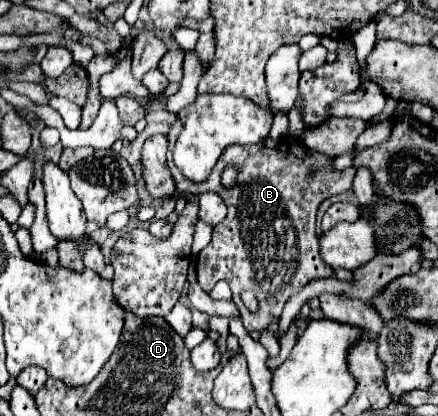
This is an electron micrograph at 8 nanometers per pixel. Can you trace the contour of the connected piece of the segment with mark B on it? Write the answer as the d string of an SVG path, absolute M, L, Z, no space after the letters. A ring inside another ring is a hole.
M174 122L171 132L167 135L169 146L166 158L169 170L174 178L174 182L176 182L176 196L191 198L192 195L200 195L202 192L214 190L224 200L224 204L228 206L226 218L218 226L214 226L212 242L196 258L198 284L200 284L200 288L204 292L210 294L210 290L214 288L216 282L226 280L230 284L230 290L232 290L232 300L236 302L236 306L238 306L238 310L242 314L244 328L248 332L252 332L252 330L262 332L262 330L266 330L270 326L270 322L278 320L278 316L280 316L280 312L282 312L288 296L300 292L300 288L304 288L304 284L308 284L310 280L334 276L334 270L328 268L328 264L324 264L324 260L320 260L320 244L318 244L318 234L316 234L316 208L320 206L320 202L324 198L330 198L334 194L348 192L352 188L352 180L354 180L356 170L350 166L350 168L346 168L342 172L336 172L330 166L332 164L332 158L330 156L310 152L304 146L302 146L302 152L298 152L298 154L270 150L264 144L254 144L254 146L228 146L224 150L224 154L220 156L218 164L214 166L210 178L204 184L190 184L190 182L184 182L182 180L184 176L182 176L180 170L173 163L172 152L180 130L182 130L180 122ZM224 166L236 166L240 170L238 184L232 190L224 190L220 186L220 174L222 174ZM310 168L316 168L316 172L310 174ZM276 250L278 250L278 298L272 298L272 262L276 262ZM244 288L254 290L256 296L258 296L260 310L256 314L248 312L246 306L240 300L240 290L244 290Z

